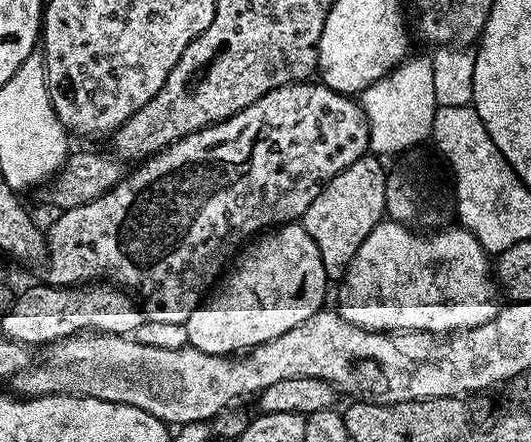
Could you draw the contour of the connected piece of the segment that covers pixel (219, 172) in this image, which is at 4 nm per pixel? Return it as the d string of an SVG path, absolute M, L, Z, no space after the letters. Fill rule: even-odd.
M312 80L298 81L292 85L280 85L278 89L267 91L267 95L263 95L258 101L251 103L233 117L220 121L218 125L208 125L197 133L192 133L171 143L160 153L154 153L152 157L144 158L134 168L138 168L134 173L133 170L126 172L123 180L111 191L99 195L99 199L91 199L91 203L83 203L83 207L71 207L58 212L53 226L47 229L48 284L76 287L82 283L93 283L98 279L112 278L109 276L114 273L117 276L116 284L126 291L132 291L139 298L144 316L148 320L150 317L157 325L184 326L191 311L195 311L206 294L210 292L209 284L213 280L216 282L222 276L223 270L230 264L231 258L250 238L278 225L288 225L304 218L307 207L311 207L311 203L315 203L315 195L319 195L319 191L323 191L325 184L335 175L339 175L339 171L351 167L351 163L355 163L355 159L366 156L369 149L369 120L362 113L360 104L352 96L337 93L326 87L324 83L313 84Z

